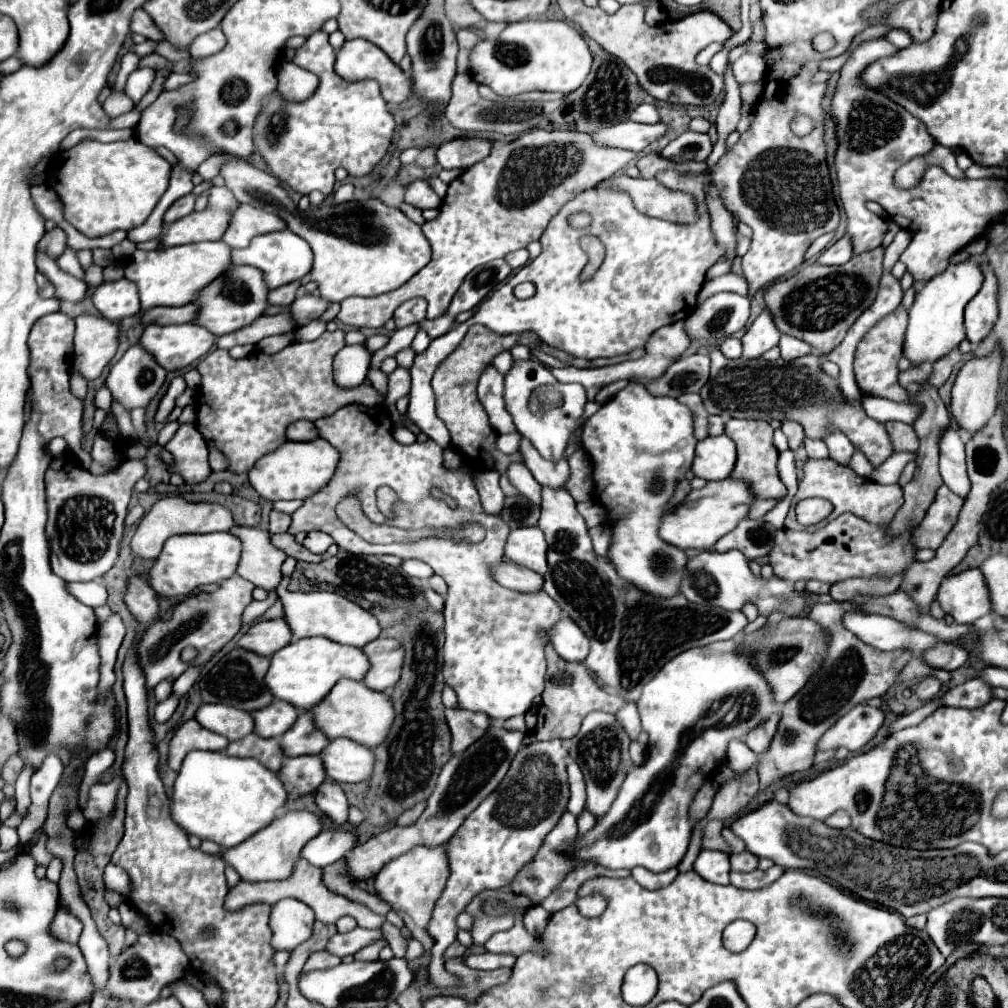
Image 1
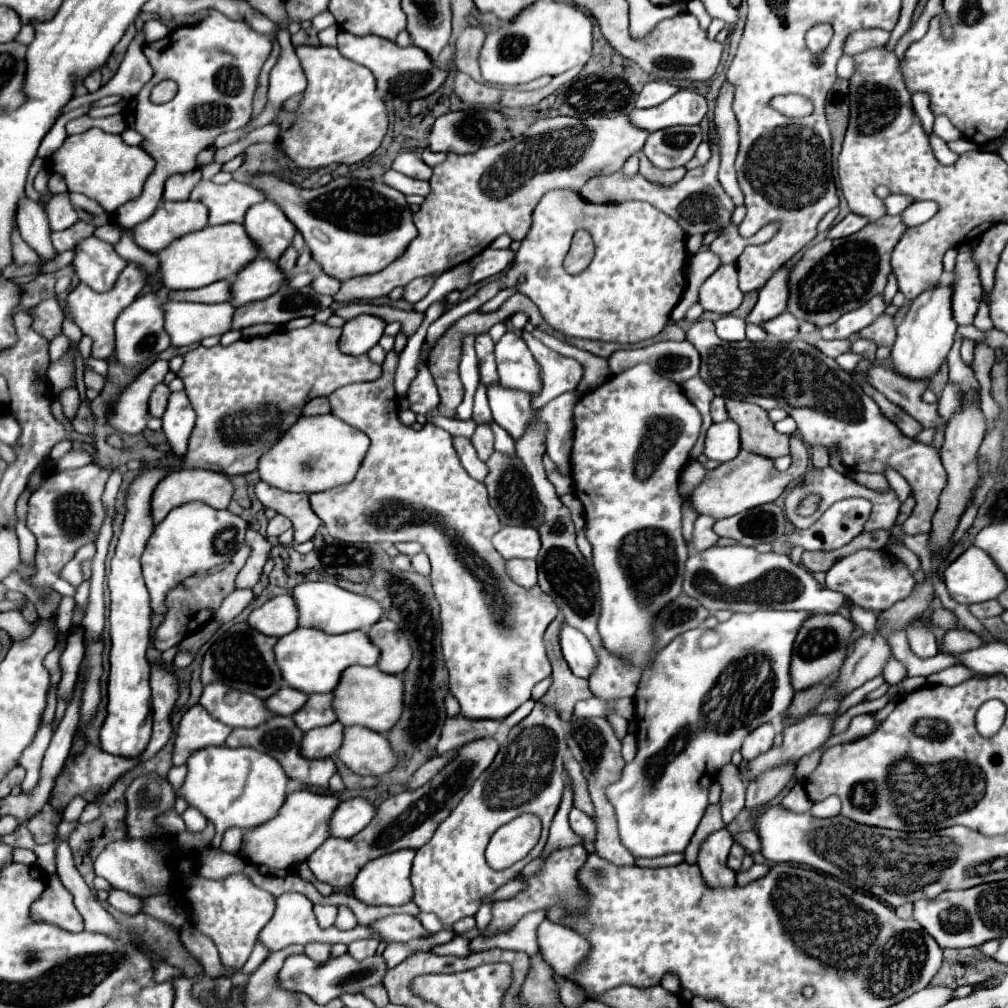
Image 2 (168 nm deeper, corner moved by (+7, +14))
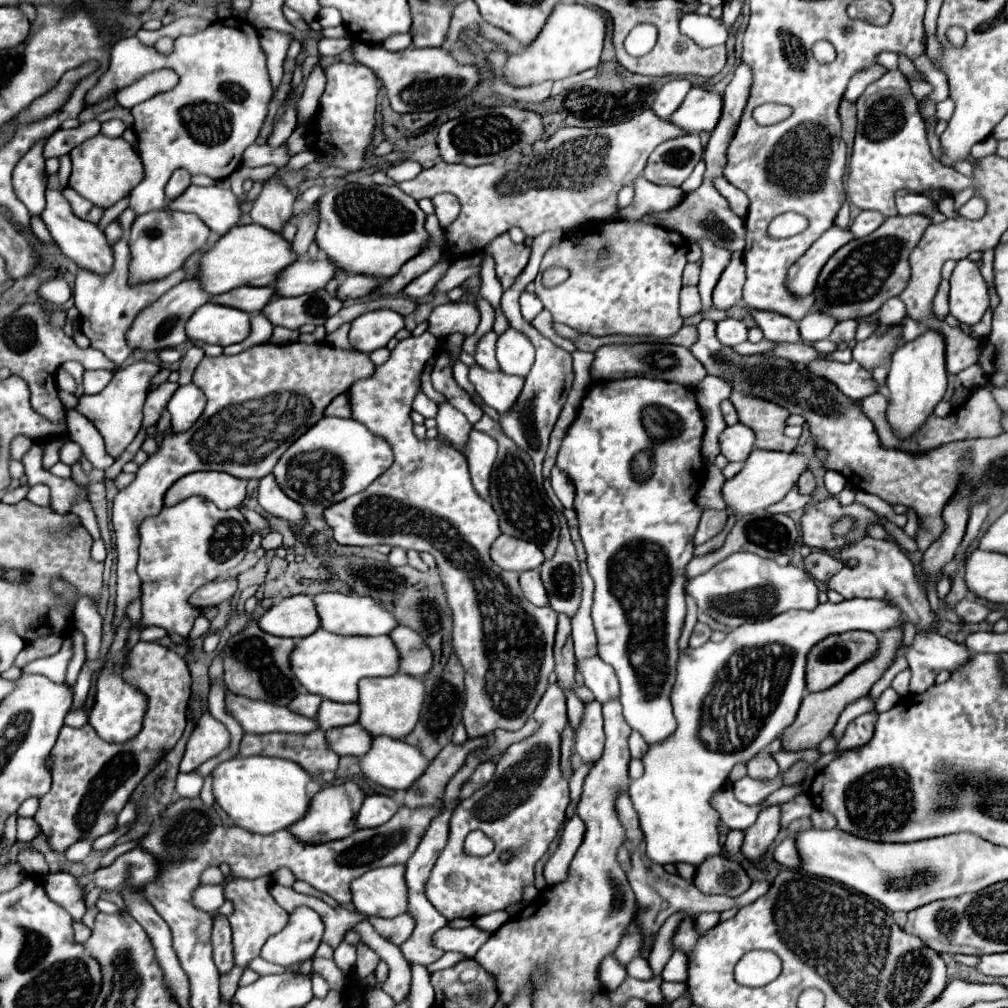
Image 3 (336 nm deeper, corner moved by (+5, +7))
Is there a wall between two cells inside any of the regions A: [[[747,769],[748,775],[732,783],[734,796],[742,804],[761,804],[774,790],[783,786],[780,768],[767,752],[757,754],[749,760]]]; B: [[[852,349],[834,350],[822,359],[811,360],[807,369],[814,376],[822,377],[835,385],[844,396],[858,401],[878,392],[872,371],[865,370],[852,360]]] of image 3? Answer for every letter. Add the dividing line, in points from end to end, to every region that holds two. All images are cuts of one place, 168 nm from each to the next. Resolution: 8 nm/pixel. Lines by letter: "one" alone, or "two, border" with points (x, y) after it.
A: two, border (780, 774), (771, 780), (759, 780), (748, 775)
B: two, border (823, 358), (842, 363), (852, 361)

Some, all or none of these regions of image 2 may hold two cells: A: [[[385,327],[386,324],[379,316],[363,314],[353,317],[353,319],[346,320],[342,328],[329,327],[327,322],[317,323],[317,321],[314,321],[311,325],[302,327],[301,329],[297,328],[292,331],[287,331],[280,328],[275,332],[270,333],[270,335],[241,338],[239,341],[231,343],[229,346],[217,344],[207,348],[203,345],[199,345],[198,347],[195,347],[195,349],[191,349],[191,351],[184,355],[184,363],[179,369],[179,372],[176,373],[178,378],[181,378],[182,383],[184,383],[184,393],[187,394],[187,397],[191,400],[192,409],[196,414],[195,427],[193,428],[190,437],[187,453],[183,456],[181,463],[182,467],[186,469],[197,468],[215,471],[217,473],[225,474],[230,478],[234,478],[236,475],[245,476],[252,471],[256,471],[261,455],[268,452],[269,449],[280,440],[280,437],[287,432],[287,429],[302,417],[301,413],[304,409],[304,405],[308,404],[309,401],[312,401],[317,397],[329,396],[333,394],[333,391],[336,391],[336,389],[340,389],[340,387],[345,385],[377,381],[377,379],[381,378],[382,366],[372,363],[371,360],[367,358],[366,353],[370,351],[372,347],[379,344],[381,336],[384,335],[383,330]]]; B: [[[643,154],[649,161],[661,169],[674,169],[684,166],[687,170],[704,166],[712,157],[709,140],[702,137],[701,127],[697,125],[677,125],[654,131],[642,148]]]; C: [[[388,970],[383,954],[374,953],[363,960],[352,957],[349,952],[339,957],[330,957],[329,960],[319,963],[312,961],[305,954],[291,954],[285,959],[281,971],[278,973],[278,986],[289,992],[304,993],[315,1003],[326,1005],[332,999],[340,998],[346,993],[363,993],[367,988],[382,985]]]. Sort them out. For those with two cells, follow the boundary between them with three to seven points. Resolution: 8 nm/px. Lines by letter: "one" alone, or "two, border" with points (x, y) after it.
A: two, border (342, 328), (337, 341), (338, 348), (344, 354), (353, 356), (365, 354)
B: two, border (704, 141), (695, 149), (694, 154), (683, 165)
C: one

